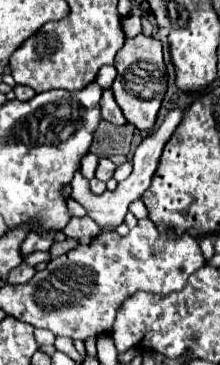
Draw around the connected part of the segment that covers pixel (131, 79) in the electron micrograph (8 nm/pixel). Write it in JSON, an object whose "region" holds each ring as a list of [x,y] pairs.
{"region":[[[145,34],[127,38],[125,46],[115,56],[113,66],[117,70],[117,78],[113,82],[113,96],[115,96],[115,102],[119,104],[123,116],[137,130],[143,130],[143,132],[151,130],[157,120],[157,112],[161,108],[165,88],[167,88],[167,72],[165,72],[161,42],[151,36],[145,36]]]}

